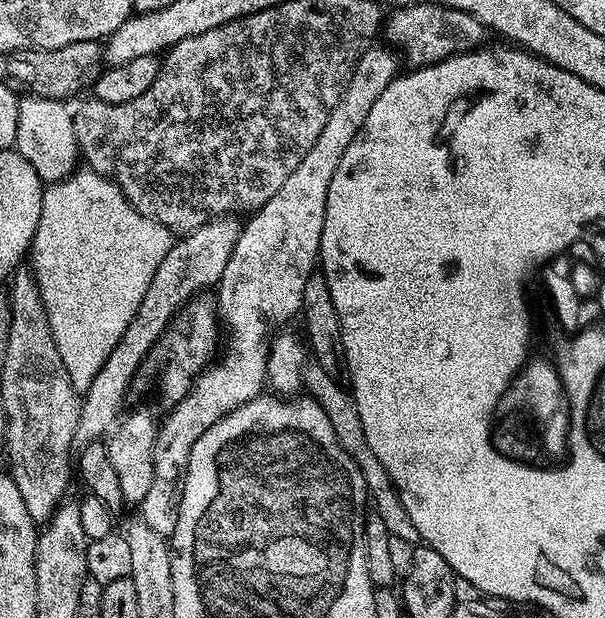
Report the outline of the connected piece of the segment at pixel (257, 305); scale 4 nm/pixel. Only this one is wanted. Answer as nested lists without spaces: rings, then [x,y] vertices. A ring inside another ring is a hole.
[[[379,46],[368,47],[367,52],[357,61],[353,69],[353,77],[341,101],[335,106],[333,113],[329,113],[329,121],[325,121],[325,129],[321,129],[321,137],[313,141],[313,149],[309,149],[309,153],[301,157],[301,165],[297,165],[297,169],[289,173],[285,185],[281,185],[281,189],[277,189],[277,193],[273,193],[273,197],[269,197],[269,201],[265,201],[265,205],[248,218],[251,220],[242,224],[237,237],[237,245],[229,257],[229,265],[225,265],[225,273],[221,273],[217,284],[217,306],[220,320],[225,324],[225,346],[217,361],[212,362],[210,367],[197,376],[191,392],[180,403],[174,404],[168,410],[171,412],[168,413],[167,420],[162,420],[153,445],[153,485],[149,493],[145,493],[145,501],[137,507],[138,514],[149,525],[149,529],[161,533],[164,537],[169,537],[177,529],[187,466],[189,457],[193,453],[193,445],[197,445],[197,437],[201,437],[205,429],[221,421],[223,415],[245,405],[256,396],[264,394],[265,384],[268,382],[267,352],[273,332],[276,330],[274,327],[278,323],[289,322],[294,315],[296,318],[302,312],[305,281],[309,281],[309,277],[317,267],[329,181],[333,181],[333,173],[337,173],[337,165],[341,165],[341,157],[345,157],[345,149],[353,145],[353,137],[357,137],[357,133],[365,125],[365,117],[369,117],[369,109],[373,109],[373,101],[377,101],[377,97],[385,93],[385,89],[401,71],[400,56],[390,46]]]

